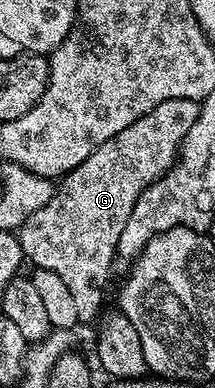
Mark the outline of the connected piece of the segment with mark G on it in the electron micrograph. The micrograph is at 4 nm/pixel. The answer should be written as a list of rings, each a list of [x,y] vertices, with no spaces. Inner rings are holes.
[[[194,99],[165,101],[157,105],[155,111],[133,121],[129,129],[121,129],[117,137],[109,137],[109,141],[105,141],[105,145],[85,157],[85,161],[81,161],[77,169],[62,176],[61,182],[52,190],[49,201],[17,228],[17,238],[24,260],[28,264],[36,263],[34,266],[38,270],[57,273],[57,277],[65,281],[69,294],[77,305],[80,324],[94,324],[98,320],[104,306],[103,298],[107,295],[107,282],[111,279],[107,270],[110,269],[111,262],[116,262],[121,229],[125,229],[125,221],[129,221],[129,213],[133,213],[133,205],[141,197],[143,190],[156,183],[174,167],[179,147],[199,115],[199,103]]]

